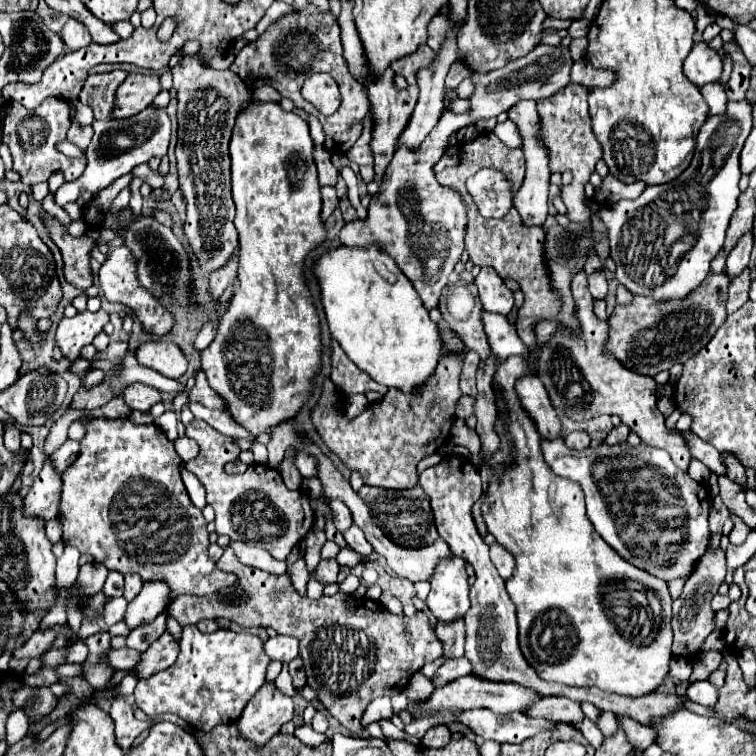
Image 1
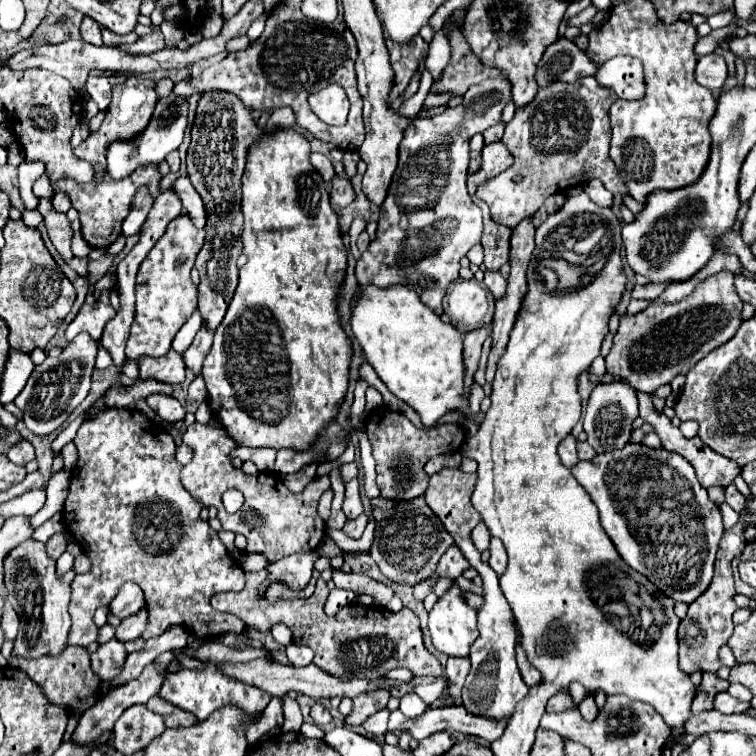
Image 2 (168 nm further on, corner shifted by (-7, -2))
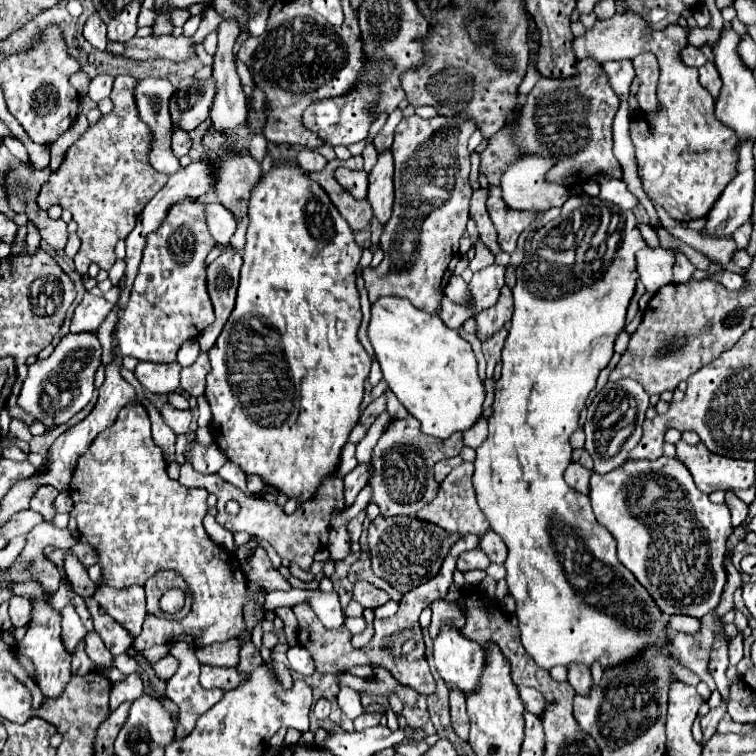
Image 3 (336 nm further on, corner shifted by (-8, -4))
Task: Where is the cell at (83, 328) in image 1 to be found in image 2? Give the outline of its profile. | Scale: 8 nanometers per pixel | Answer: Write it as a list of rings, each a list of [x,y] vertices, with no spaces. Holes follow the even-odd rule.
[[[103,302],[83,304],[83,308],[75,316],[75,320],[67,326],[65,336],[67,336],[67,340],[73,340],[79,332],[87,332],[87,334],[91,334],[91,338],[99,340],[105,324],[113,316],[115,316],[115,308],[111,304],[103,304]]]

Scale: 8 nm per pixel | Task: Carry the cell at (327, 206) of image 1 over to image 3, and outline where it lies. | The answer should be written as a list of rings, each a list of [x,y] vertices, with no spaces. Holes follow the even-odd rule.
[[[338,168],[336,172],[336,180],[340,182],[340,186],[344,190],[348,190],[356,200],[364,200],[366,198],[366,188],[368,188],[368,174],[366,172],[352,172],[348,168]]]

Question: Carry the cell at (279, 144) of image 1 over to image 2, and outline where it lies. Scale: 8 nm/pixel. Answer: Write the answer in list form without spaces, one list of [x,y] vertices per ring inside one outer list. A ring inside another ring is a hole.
[[[293,128],[263,134],[259,144],[255,144],[251,148],[249,158],[247,158],[247,168],[245,168],[245,174],[243,174],[241,210],[243,210],[243,216],[245,216],[245,228],[243,228],[241,240],[243,240],[243,252],[247,254],[249,260],[239,270],[239,286],[235,290],[235,296],[233,296],[233,300],[227,308],[227,314],[225,314],[223,322],[215,330],[213,346],[211,346],[211,352],[205,358],[203,374],[201,374],[205,384],[207,384],[207,404],[213,412],[213,416],[215,416],[215,420],[219,420],[221,428],[225,428],[225,432],[239,446],[275,448],[275,450],[291,448],[291,450],[297,450],[297,452],[309,450],[317,442],[319,434],[327,428],[327,424],[339,414],[339,408],[341,408],[341,404],[345,400],[345,394],[347,394],[347,388],[349,388],[349,366],[351,366],[351,358],[353,358],[353,342],[349,340],[343,326],[339,324],[339,290],[341,290],[345,270],[347,270],[347,252],[345,252],[345,244],[341,240],[337,212],[335,212],[335,208],[331,206],[331,200],[329,200],[327,184],[323,182],[319,172],[311,166],[309,154],[311,154],[309,142],[299,132],[295,132]]]

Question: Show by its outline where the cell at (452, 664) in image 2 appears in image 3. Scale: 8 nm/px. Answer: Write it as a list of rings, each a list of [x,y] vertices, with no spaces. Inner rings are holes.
[[[450,686],[450,716],[452,716],[452,724],[454,724],[456,734],[462,740],[468,740],[470,720],[466,714],[466,696],[456,686]]]

